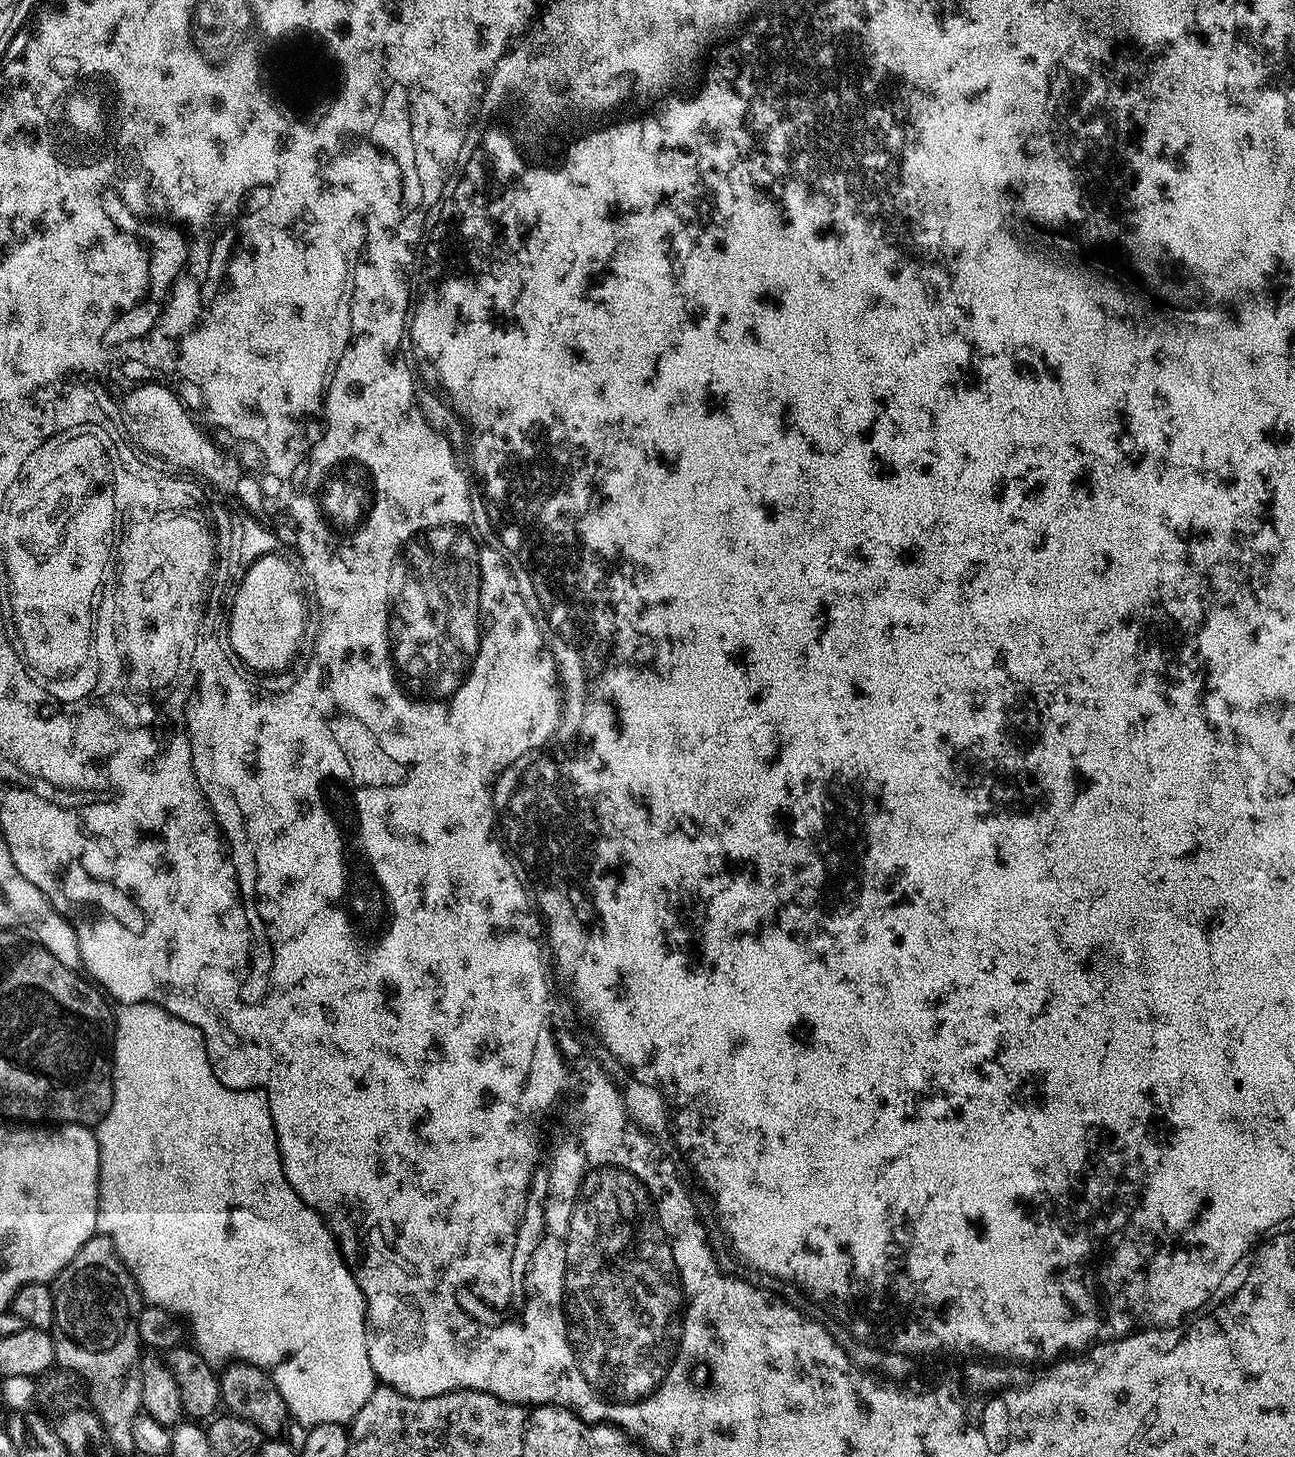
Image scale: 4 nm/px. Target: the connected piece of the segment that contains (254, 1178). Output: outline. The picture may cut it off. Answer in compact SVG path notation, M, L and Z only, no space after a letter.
M120 1006L117 1007L117 1012L114 1012L114 1095L110 1110L105 1114L98 1125L98 1139L100 1141L100 1219L98 1228L101 1233L107 1234L116 1246L116 1255L121 1257L125 1268L132 1274L132 1279L138 1289L139 1295L142 1297L148 1296L147 1303L152 1306L162 1306L165 1311L171 1312L176 1318L181 1321L188 1320L188 1328L192 1331L191 1343L194 1345L197 1352L204 1357L205 1360L213 1365L227 1365L229 1362L250 1362L255 1368L262 1368L269 1376L272 1377L272 1384L278 1390L278 1394L282 1394L282 1398L286 1402L286 1406L290 1410L290 1416L293 1421L296 1420L300 1424L305 1424L305 1429L312 1429L322 1423L336 1423L347 1425L356 1415L358 1410L362 1410L362 1406L366 1406L366 1402L370 1398L370 1394L378 1387L378 1381L374 1370L370 1366L370 1358L368 1357L368 1326L366 1323L366 1309L364 1306L364 1295L358 1286L358 1282L354 1282L352 1271L348 1268L348 1264L344 1261L344 1256L340 1252L340 1245L337 1244L335 1236L324 1222L324 1217L320 1213L315 1212L310 1205L302 1199L290 1186L290 1182L284 1173L284 1163L280 1160L280 1150L276 1147L276 1127L270 1119L268 1110L268 1098L263 1091L255 1088L226 1088L221 1085L220 1080L214 1071L214 1065L211 1057L206 1054L204 1048L205 1033L198 1030L195 1023L182 1022L181 1018L175 1014L166 1014L165 1009L159 1006Z

